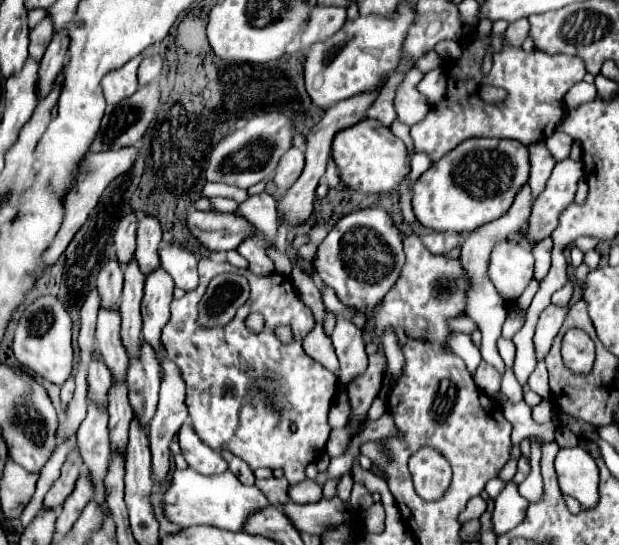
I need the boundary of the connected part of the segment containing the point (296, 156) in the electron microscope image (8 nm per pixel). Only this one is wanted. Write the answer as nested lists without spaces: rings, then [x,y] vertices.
[[[291,148],[283,154],[283,158],[279,160],[279,166],[277,166],[277,174],[275,174],[275,186],[281,188],[281,190],[289,190],[295,182],[295,178],[301,174],[303,170],[303,164],[305,164],[305,158],[303,158],[303,152],[297,150],[297,148]]]

